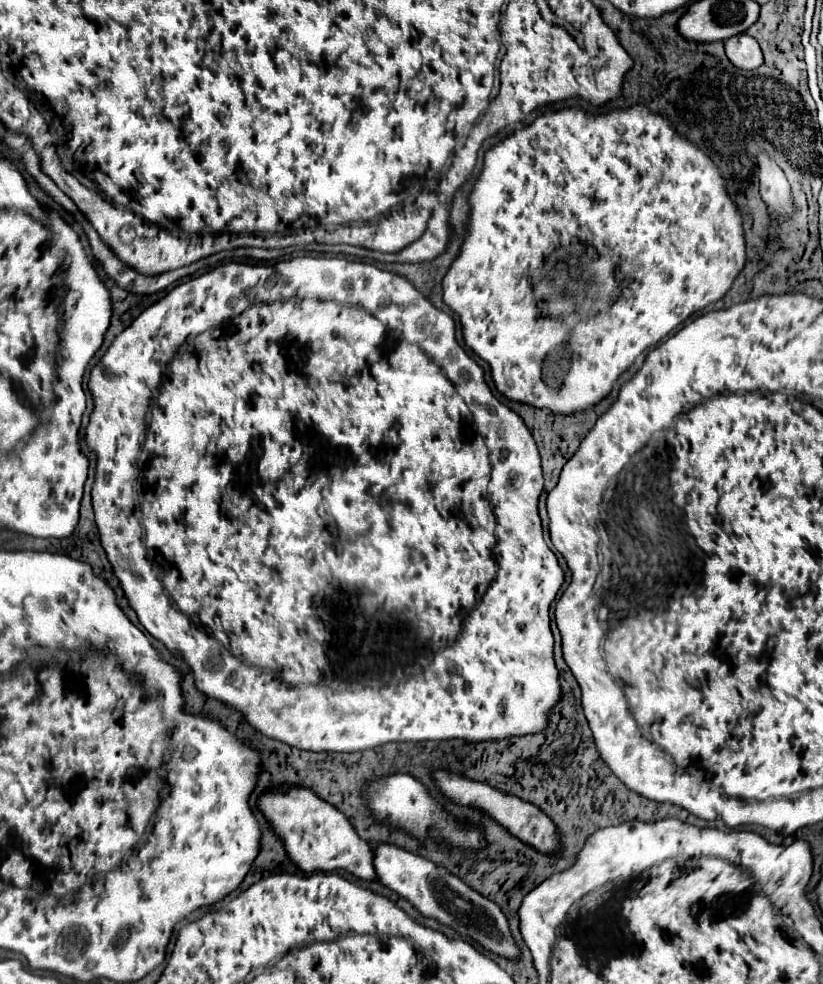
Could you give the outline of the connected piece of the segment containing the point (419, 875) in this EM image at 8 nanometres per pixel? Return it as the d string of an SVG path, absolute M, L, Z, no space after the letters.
M378 843L376 847L372 847L372 853L378 881L400 897L408 899L422 915L438 919L440 923L456 929L464 937L470 935L474 941L478 941L484 949L492 953L498 953L506 959L518 957L518 947L512 941L506 915L500 913L500 907L496 903L484 899L480 893L462 883L456 875L444 871L444 867L436 867L432 861L418 857L402 847L396 847L392 843Z

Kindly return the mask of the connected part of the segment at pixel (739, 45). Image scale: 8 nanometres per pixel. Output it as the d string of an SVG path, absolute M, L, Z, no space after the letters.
M740 33L736 37L730 37L728 41L724 41L724 49L726 49L726 57L730 59L730 63L738 69L746 69L752 71L756 67L762 65L762 51L760 45L756 43L756 39L752 39L746 33Z

